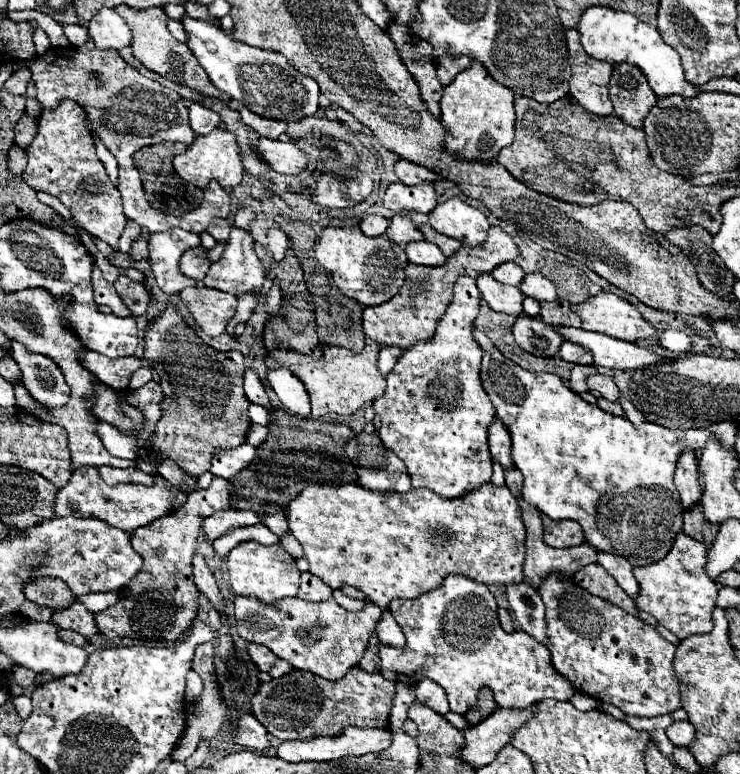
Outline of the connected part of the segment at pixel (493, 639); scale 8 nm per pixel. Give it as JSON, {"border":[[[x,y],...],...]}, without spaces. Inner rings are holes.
{"border":[[[447,575],[447,581],[441,583],[435,591],[427,591],[427,595],[419,595],[415,599],[393,599],[391,615],[403,629],[407,643],[401,649],[379,645],[379,657],[381,657],[381,675],[389,681],[405,681],[409,685],[415,685],[417,679],[399,679],[401,675],[407,677],[429,677],[435,683],[439,683],[447,697],[451,711],[457,715],[465,715],[477,701],[479,689],[483,685],[491,687],[495,693],[495,701],[499,707],[529,707],[531,703],[543,701],[543,699],[557,699],[557,701],[569,701],[575,689],[571,683],[551,667],[551,653],[545,645],[531,639],[531,635],[523,633],[505,633],[497,619],[497,603],[491,591],[477,581],[471,581],[463,575]]]}

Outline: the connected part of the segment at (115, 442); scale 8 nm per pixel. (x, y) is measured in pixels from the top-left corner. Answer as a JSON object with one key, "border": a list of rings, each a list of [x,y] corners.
{"border":[[[99,423],[97,433],[111,455],[123,459],[137,459],[135,435],[123,435],[121,431],[117,431],[117,427],[111,427],[111,423]]]}

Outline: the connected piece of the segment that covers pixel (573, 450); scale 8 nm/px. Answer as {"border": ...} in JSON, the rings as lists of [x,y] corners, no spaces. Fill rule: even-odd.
{"border":[[[473,329],[473,339],[479,343],[479,347],[483,349],[483,363],[481,363],[481,381],[483,381],[483,387],[485,387],[485,393],[489,395],[493,407],[497,409],[497,417],[507,425],[509,429],[509,435],[511,435],[511,441],[513,441],[513,451],[511,451],[511,457],[515,461],[515,467],[523,473],[525,477],[525,483],[523,483],[523,499],[531,505],[535,505],[539,511],[543,511],[545,515],[549,515],[551,519],[555,521],[561,521],[561,519],[575,519],[583,531],[585,531],[585,541],[589,545],[593,545],[595,549],[599,551],[607,551],[611,555],[621,555],[625,559],[629,559],[631,565],[649,565],[649,563],[655,563],[659,559],[663,559],[669,549],[673,547],[675,543],[675,537],[681,529],[663,529],[663,519],[669,519],[669,517],[679,517],[679,493],[673,485],[673,473],[675,473],[675,465],[677,465],[677,459],[679,459],[679,453],[681,451],[699,451],[703,449],[707,439],[710,435],[707,435],[707,427],[704,428],[689,428],[687,431],[673,431],[673,429],[667,429],[667,427],[661,427],[657,423],[643,423],[639,427],[635,427],[629,419],[625,417],[615,417],[615,415],[609,415],[605,411],[601,411],[597,405],[589,405],[587,401],[583,401],[575,391],[571,391],[557,375],[553,373],[527,373],[523,367],[519,367],[517,363],[509,361],[507,357],[503,357],[503,353],[489,341],[489,337],[477,329]]]}

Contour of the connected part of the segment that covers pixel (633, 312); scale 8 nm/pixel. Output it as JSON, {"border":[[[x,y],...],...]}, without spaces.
{"border":[[[601,291],[571,309],[581,317],[583,329],[587,331],[599,331],[631,343],[657,335],[657,329],[639,313],[637,305],[611,291]]]}

